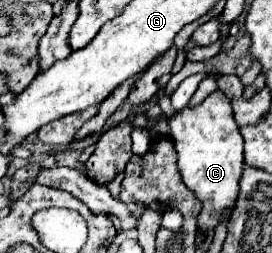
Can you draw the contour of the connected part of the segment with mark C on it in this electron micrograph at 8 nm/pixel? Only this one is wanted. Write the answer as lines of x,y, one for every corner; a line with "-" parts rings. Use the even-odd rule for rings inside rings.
222,91
210,93
202,103
194,107
184,107
168,117
170,135
178,153
178,169
182,181
196,197
204,203
198,215
198,227
214,229
220,221
220,215
226,207
234,207
238,197
238,181
242,177
242,135
238,123
234,121
232,103

